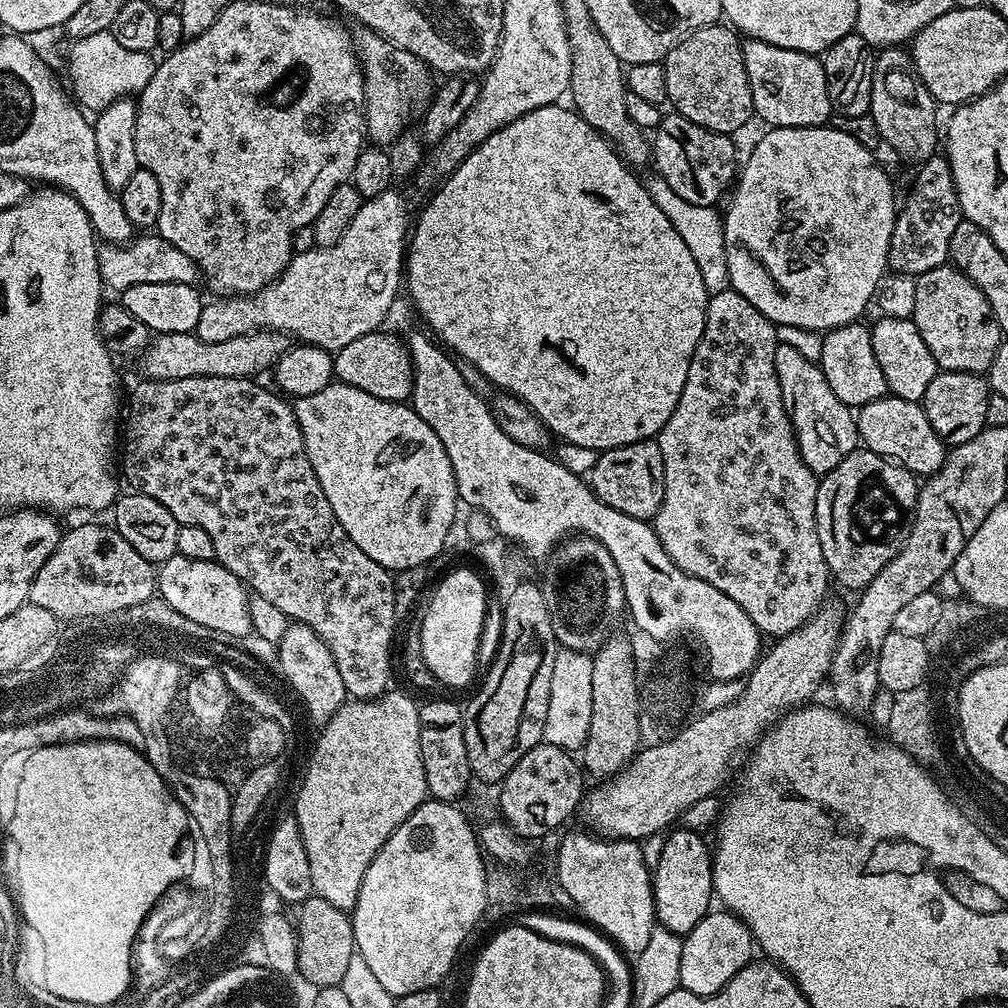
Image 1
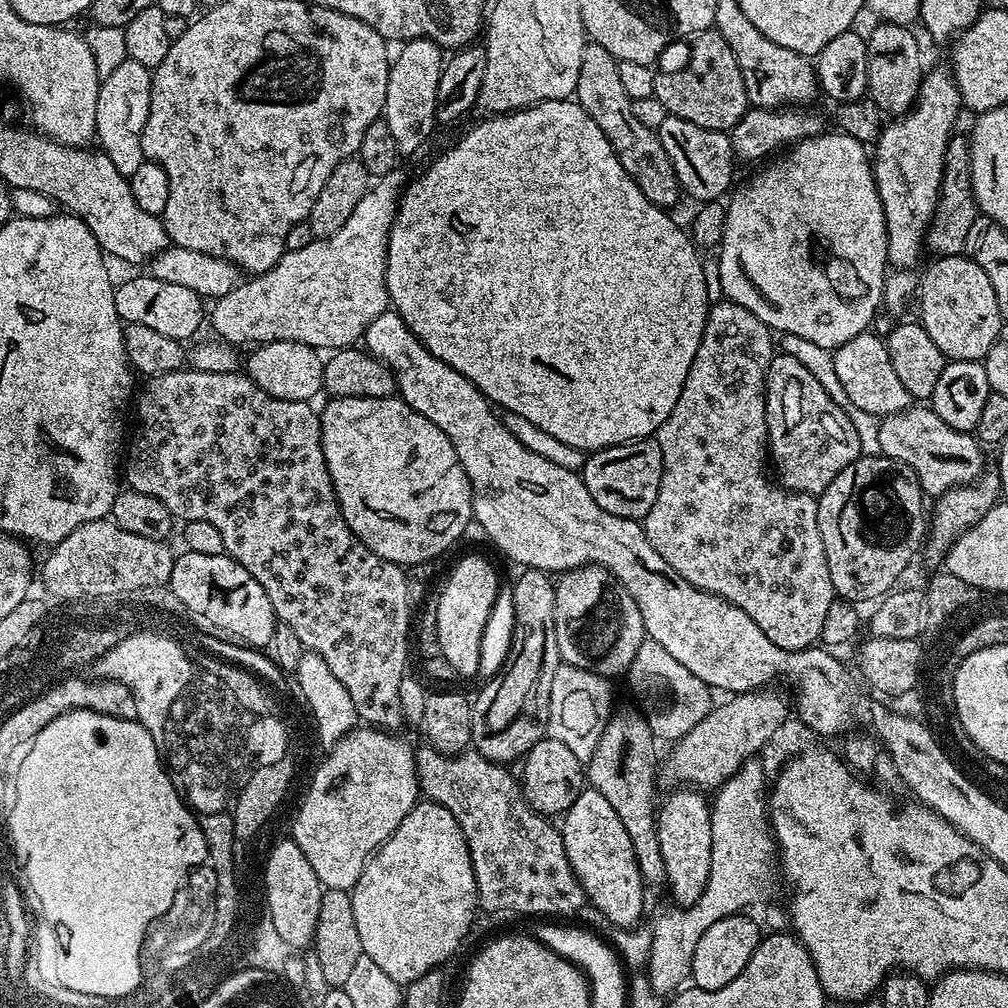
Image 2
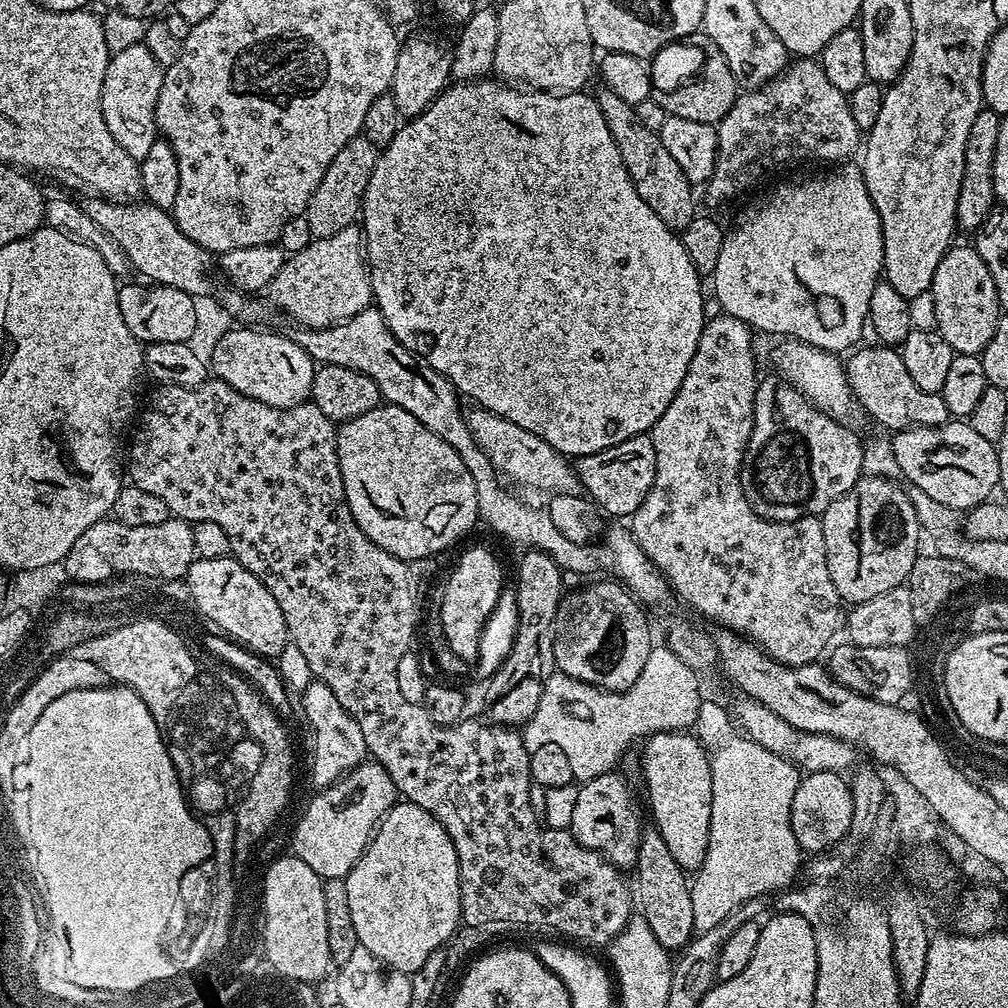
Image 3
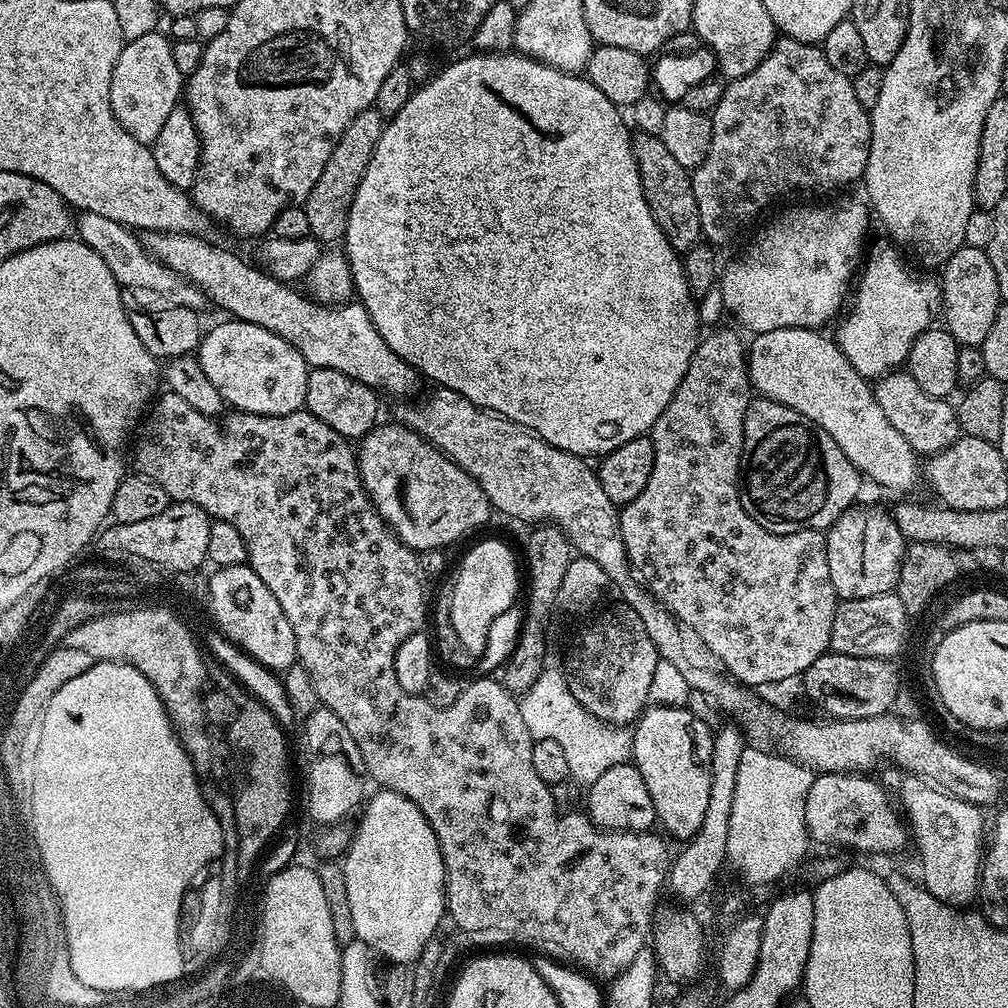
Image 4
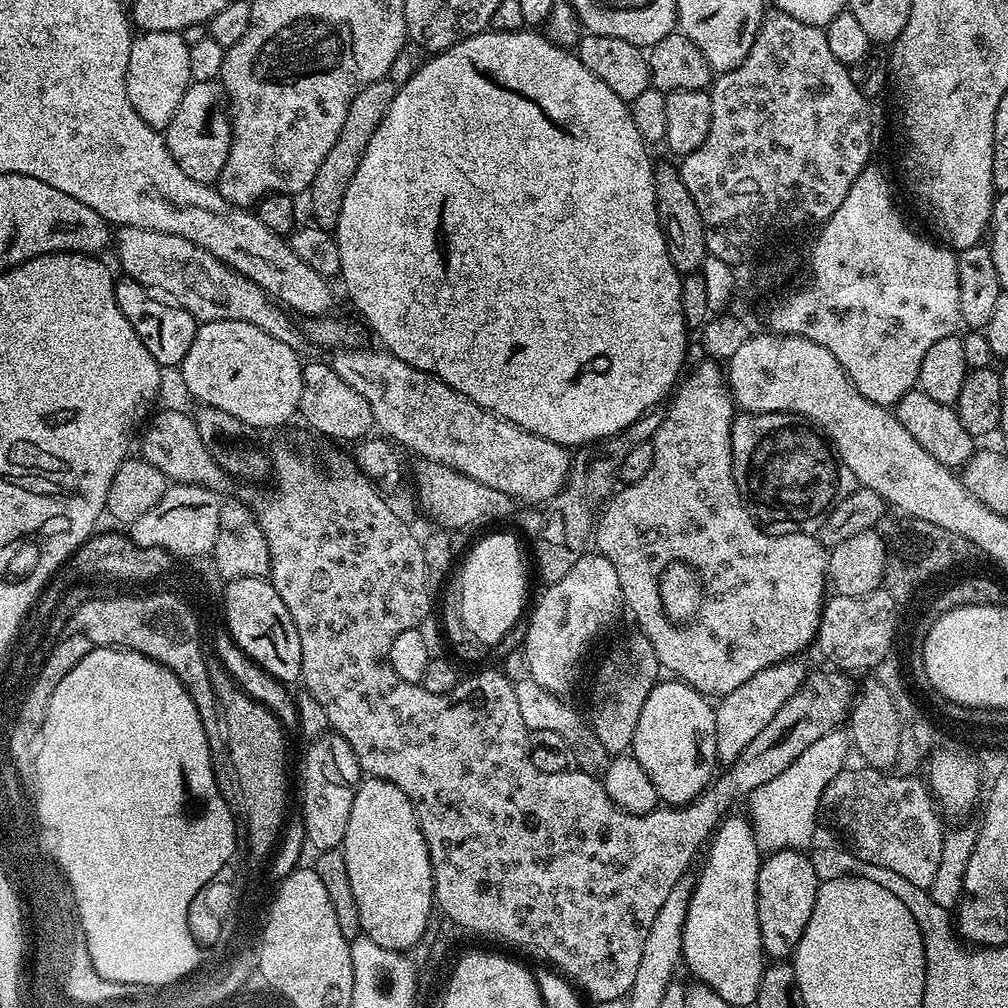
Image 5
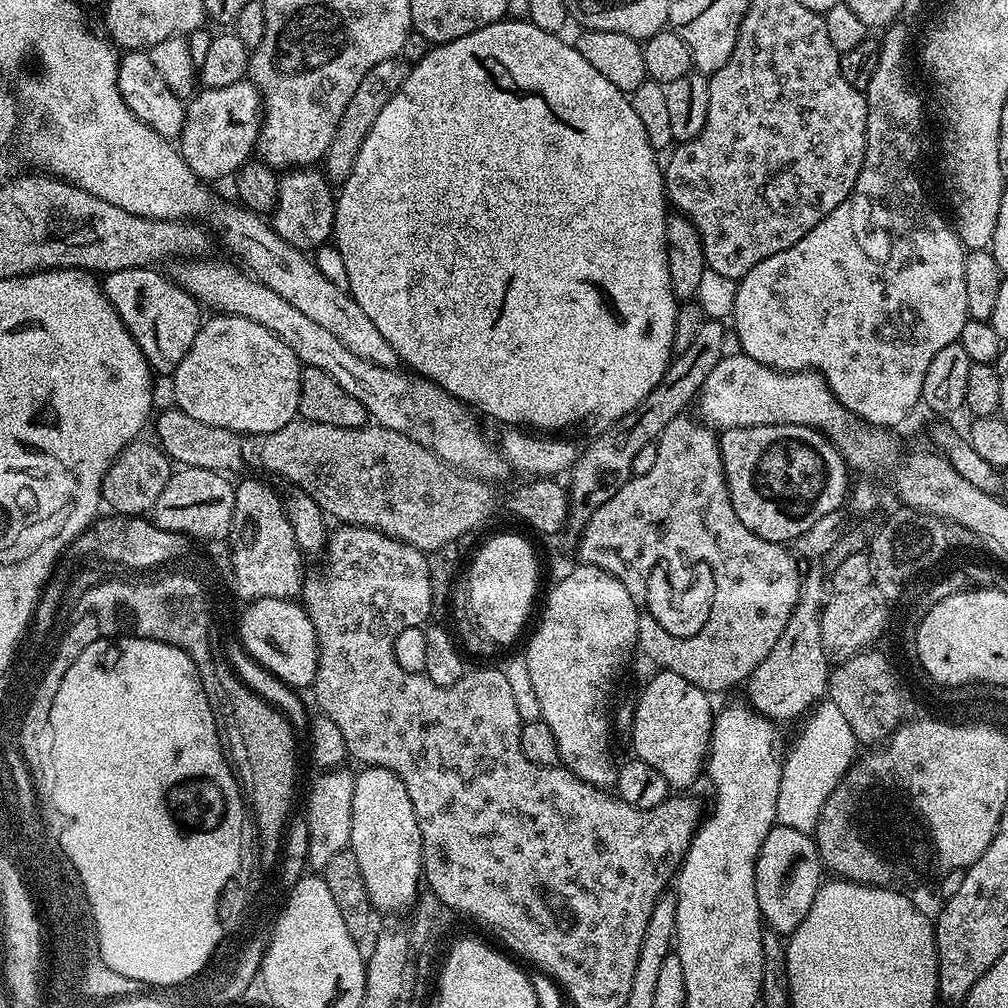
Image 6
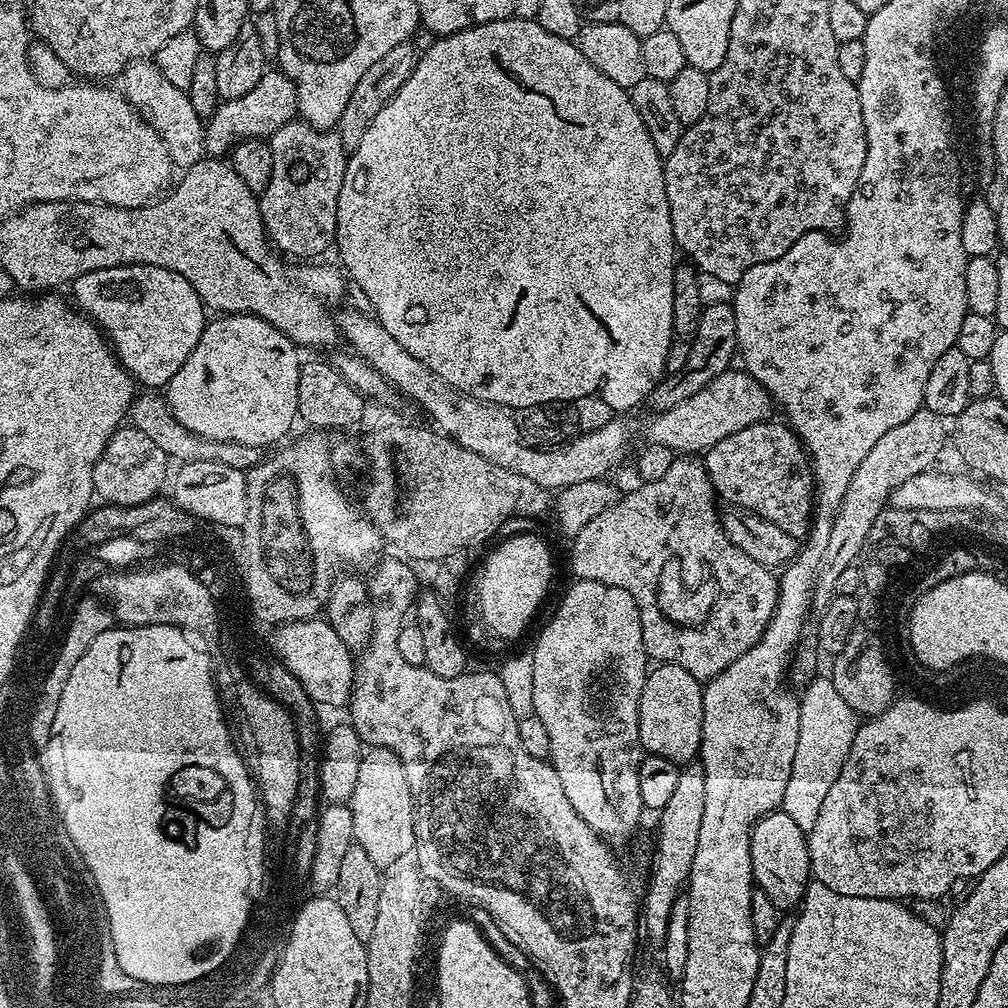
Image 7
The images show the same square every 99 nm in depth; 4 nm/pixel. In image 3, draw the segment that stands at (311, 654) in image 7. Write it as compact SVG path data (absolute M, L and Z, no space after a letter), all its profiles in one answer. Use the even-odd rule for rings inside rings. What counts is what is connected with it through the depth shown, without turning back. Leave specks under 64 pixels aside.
M231 555L193 560L188 567L186 592L200 616L202 614L210 623L217 624L221 629L216 628L224 636L230 636L228 638L249 652L275 658L290 642L286 622L282 618L282 610L278 610L278 602L274 602L274 594L270 594L270 590L266 590L266 586L262 586L262 582Z

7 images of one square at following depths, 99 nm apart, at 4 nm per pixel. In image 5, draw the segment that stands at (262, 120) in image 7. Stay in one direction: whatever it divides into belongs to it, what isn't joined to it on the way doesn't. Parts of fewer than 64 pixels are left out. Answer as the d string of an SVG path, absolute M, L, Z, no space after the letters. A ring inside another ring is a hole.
M210 80L189 84L163 138L182 174L190 174L194 182L215 185L222 174L222 166L226 166L232 145L230 108L222 95L221 85Z

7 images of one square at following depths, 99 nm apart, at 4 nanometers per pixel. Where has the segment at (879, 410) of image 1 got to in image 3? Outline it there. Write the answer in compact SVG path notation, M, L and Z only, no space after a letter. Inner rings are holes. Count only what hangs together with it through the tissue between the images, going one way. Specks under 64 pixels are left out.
M949 420L938 427L914 427L904 429L891 437L894 458L900 467L901 477L910 486L923 490L929 497L951 508L954 512L966 512L985 503L1000 486L1000 454L997 445L991 444L975 433L966 420Z

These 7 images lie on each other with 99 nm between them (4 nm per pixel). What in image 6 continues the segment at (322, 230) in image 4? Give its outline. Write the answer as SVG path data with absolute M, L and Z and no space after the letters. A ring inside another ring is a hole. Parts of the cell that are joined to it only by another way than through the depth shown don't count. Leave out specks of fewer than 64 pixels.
M401 58L378 62L378 66L374 66L374 70L366 74L366 78L362 78L350 102L346 102L342 122L338 122L338 130L334 130L334 139L330 141L322 161L322 171L333 185L339 186L346 178L350 178L350 170L354 170L354 162L358 162L358 150L362 150L362 142L366 142L366 134L374 130L374 122L378 122L378 114L382 114L386 102L390 102L390 98L394 98L396 91L403 86L409 71L410 64Z

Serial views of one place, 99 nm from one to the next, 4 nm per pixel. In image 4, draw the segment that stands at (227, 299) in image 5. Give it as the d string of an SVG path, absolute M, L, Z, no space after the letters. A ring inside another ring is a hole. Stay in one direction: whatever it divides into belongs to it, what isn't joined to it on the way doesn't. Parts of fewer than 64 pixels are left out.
M80 212L74 220L75 235L90 250L94 250L110 266L110 274L120 284L121 289L137 304L139 311L144 314L155 314L162 310L178 308L203 309L206 304L204 291L194 286L184 276L179 276L170 266L163 264L158 257L153 256L144 246L144 241L133 229L124 224L112 221L103 214Z

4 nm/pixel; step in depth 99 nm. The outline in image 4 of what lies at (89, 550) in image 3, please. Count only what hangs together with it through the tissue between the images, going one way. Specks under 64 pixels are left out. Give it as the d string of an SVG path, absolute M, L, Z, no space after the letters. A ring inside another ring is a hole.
M181 500L169 503L168 508L152 518L140 522L130 522L129 525L109 523L97 535L94 548L101 552L103 559L108 562L118 562L124 552L136 552L139 556L168 564L168 567L199 569L208 557L206 546L210 542L212 520L208 512L202 510L195 502Z

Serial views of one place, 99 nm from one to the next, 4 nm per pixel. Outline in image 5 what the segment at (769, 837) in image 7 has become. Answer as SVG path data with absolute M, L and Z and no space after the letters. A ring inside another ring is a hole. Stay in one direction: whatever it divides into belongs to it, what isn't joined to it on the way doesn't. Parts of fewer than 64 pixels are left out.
M786 848L782 852L768 854L761 859L756 879L756 905L758 926L762 934L762 946L772 958L788 958L795 952L806 922L810 922L810 910L814 910L816 891L821 877L816 876L812 860L803 851Z

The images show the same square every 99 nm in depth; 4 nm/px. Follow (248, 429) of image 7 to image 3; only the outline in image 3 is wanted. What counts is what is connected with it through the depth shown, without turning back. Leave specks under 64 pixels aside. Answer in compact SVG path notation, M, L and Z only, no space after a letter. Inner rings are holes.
M232 326L214 349L211 371L215 379L226 382L238 394L266 402L266 406L289 408L305 403L312 395L312 379L317 365L291 335L255 332L252 328Z

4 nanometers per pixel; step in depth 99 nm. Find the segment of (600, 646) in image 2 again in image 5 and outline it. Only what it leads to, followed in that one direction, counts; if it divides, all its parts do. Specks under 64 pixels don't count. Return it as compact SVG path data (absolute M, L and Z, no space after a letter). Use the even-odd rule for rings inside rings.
M643 634L635 635L618 641L605 654L592 680L590 732L595 743L600 743L608 751L609 757L623 756L631 749L634 730L638 726L638 714L642 714L642 705L646 703L646 698L650 698L650 690L662 676L652 641Z

